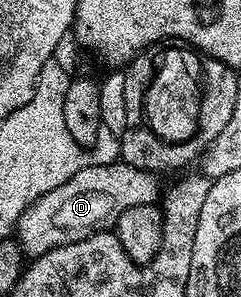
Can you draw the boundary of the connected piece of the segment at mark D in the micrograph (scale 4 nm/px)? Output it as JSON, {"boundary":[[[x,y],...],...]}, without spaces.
{"boundary":[[[126,160],[103,166],[88,164],[80,172],[76,172],[72,180],[64,180],[60,188],[52,188],[52,192],[44,192],[40,200],[36,200],[24,211],[16,227],[16,239],[20,249],[27,259],[33,260],[39,258],[44,252],[52,252],[57,246],[76,244],[76,240],[84,240],[102,230],[110,230],[118,221],[120,212],[133,208],[135,204],[155,204],[159,201],[158,178],[159,175],[155,171],[141,170],[130,165]]]}

